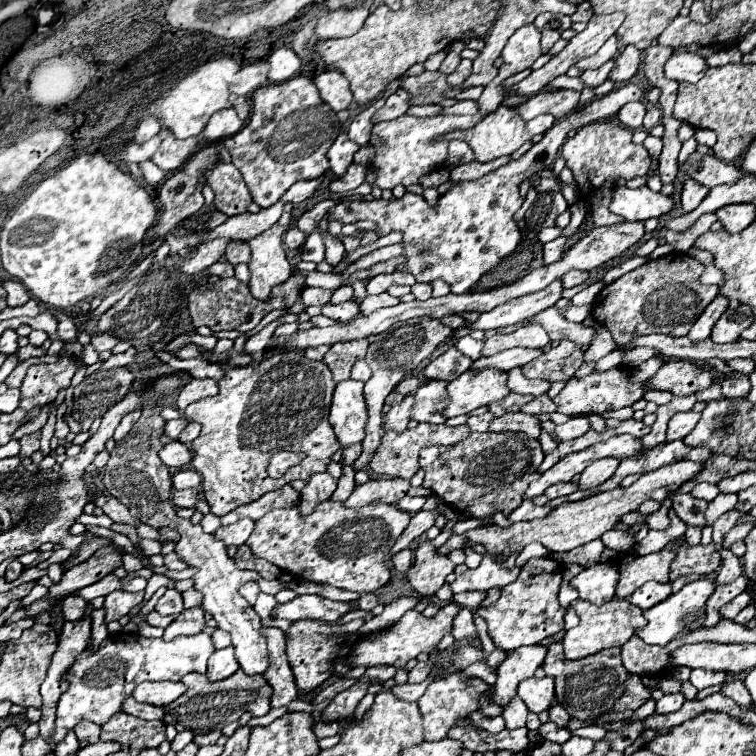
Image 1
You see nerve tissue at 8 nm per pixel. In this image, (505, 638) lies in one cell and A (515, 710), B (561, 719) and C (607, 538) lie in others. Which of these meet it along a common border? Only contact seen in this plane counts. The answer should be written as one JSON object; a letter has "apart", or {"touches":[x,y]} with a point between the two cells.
{"A":"apart","B":"apart","C":"apart"}

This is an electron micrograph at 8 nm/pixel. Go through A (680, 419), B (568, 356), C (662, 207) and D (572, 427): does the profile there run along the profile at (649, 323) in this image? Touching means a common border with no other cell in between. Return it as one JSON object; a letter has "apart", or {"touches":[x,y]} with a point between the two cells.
{"A":"apart","B":"apart","C":"apart","D":"apart"}

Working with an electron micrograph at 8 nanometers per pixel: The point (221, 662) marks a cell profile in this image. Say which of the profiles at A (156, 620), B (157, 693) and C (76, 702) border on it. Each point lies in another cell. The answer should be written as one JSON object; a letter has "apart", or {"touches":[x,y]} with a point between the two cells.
{"A":"apart","B":"apart","C":{"touches":[208,659]}}

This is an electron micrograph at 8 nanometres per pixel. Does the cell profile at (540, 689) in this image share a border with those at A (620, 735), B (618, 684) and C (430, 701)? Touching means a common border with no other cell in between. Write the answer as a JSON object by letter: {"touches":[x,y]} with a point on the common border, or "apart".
{"A":"apart","B":{"touches":[553,684]},"C":"apart"}

